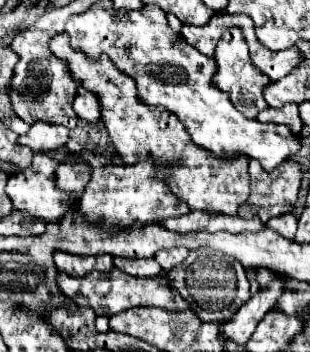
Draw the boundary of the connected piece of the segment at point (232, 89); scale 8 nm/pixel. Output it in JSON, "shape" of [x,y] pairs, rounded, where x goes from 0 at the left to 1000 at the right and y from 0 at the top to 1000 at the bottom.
{"shape":[[[739,80],[732,91],[719,91],[719,102],[713,102],[713,114],[706,114],[700,136],[694,136],[694,170],[706,182],[706,205],[687,222],[694,244],[706,244],[719,261],[739,267],[752,301],[777,324],[790,324],[797,335],[829,335],[829,324],[861,307],[861,290],[848,278],[848,256],[881,227],[861,210],[848,210],[842,199],[829,199],[823,182],[810,176],[790,102],[784,102],[784,91],[771,80]]]}

